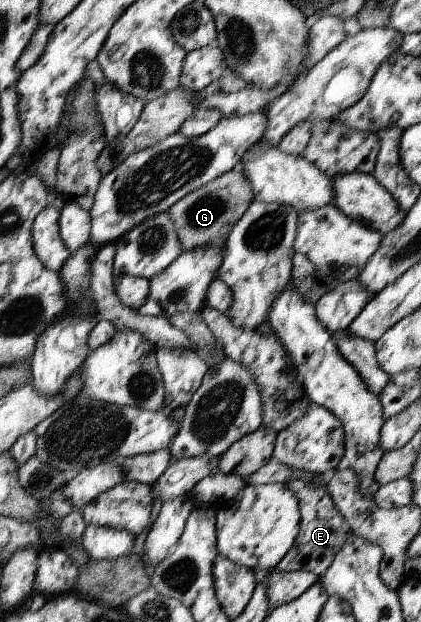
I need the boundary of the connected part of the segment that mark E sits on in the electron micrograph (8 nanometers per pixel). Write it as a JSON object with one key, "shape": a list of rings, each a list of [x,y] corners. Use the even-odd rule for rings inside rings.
{"shape":[[[295,478],[288,480],[285,484],[299,499],[301,526],[295,544],[279,561],[275,569],[279,572],[305,571],[313,573],[320,581],[348,539],[350,532],[348,522],[338,511],[328,489],[323,485],[314,485],[306,478]]]}

